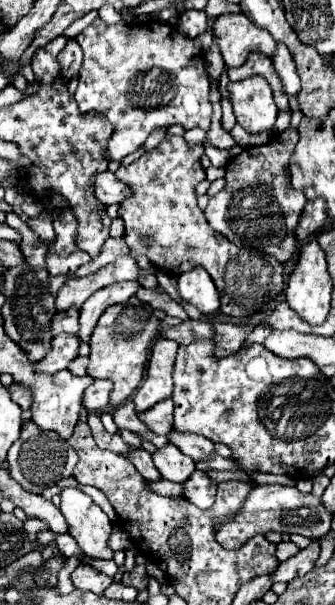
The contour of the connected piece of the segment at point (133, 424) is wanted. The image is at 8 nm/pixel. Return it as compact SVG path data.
M126 400L124 404L120 404L118 408L112 410L112 418L118 426L118 430L130 430L130 432L136 432L138 436L142 436L146 442L152 442L152 440L158 440L158 448L166 446L170 442L170 436L158 436L154 432L150 432L150 428L146 428L146 424L138 418L138 414L134 412L134 402L132 400Z

